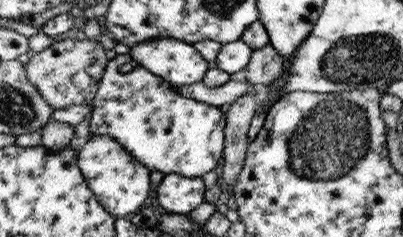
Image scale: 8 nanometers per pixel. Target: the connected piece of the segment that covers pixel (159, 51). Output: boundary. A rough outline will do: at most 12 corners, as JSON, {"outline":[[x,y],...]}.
{"outline":[[146,40],[130,56],[173,85],[209,69],[194,45]]}

